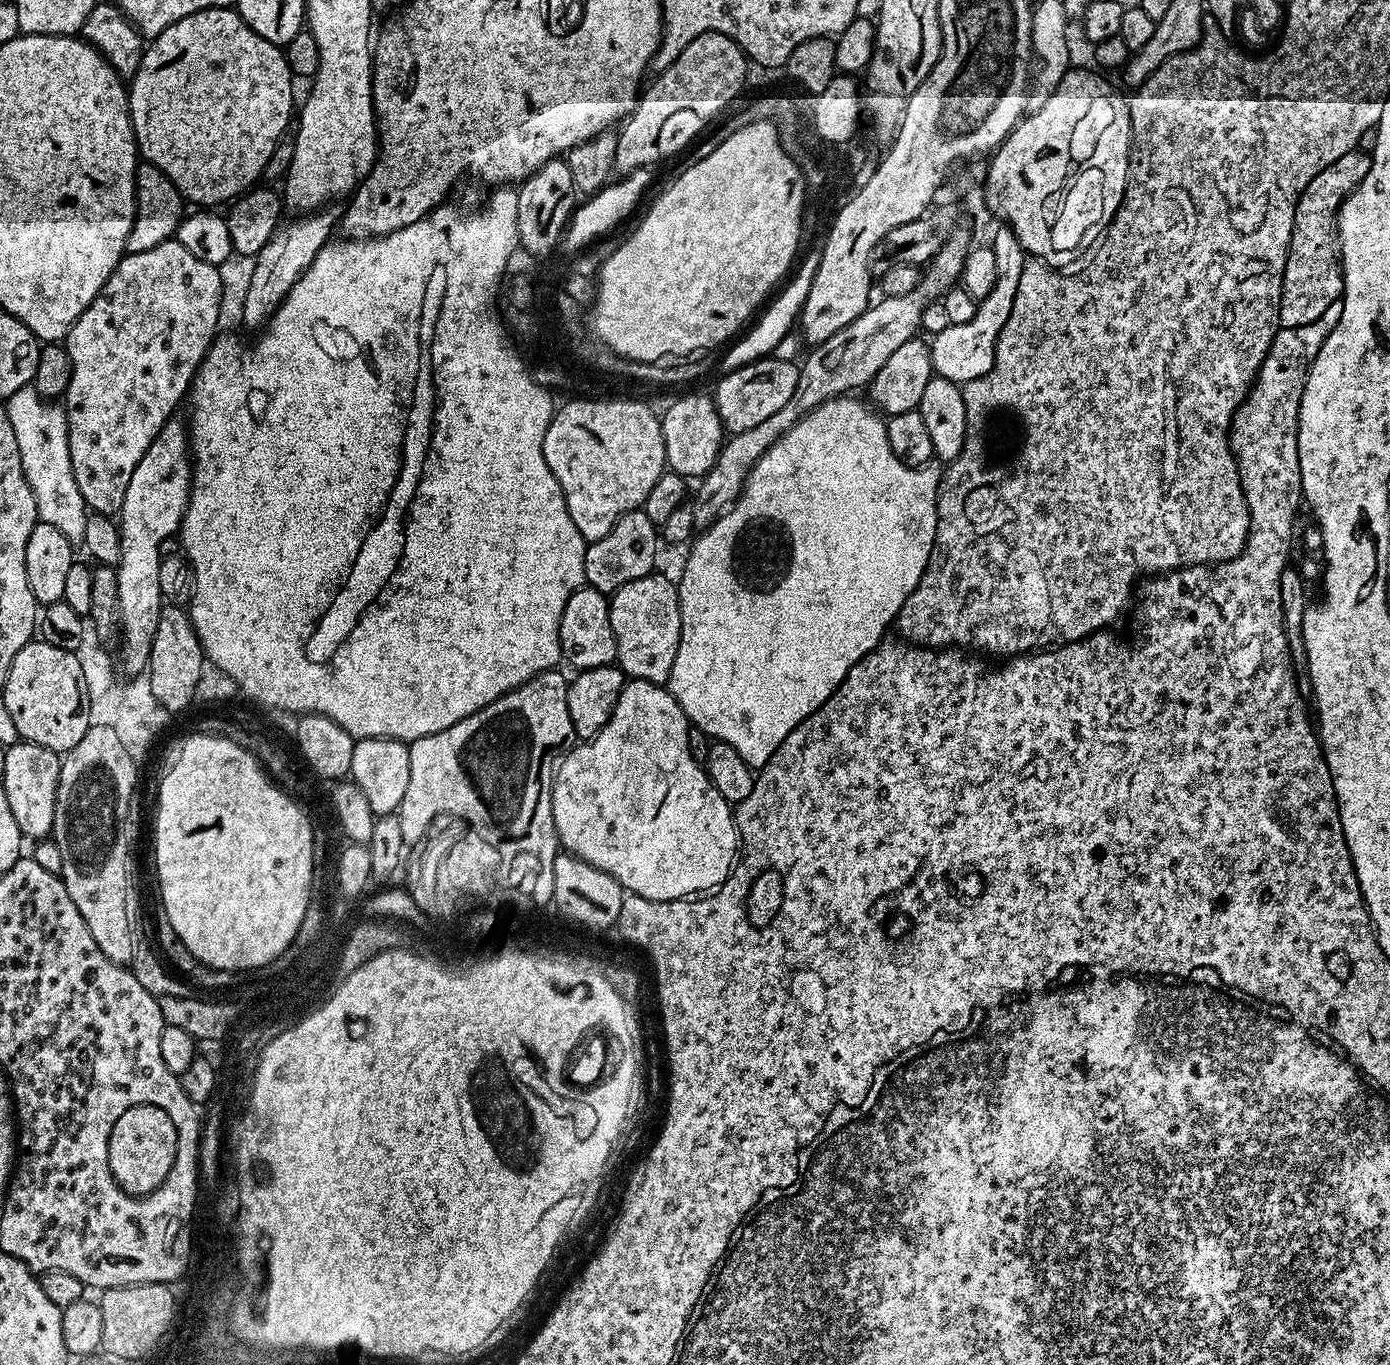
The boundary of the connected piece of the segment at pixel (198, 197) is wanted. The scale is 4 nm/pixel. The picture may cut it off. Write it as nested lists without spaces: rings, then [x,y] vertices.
[[[227,7],[207,8],[201,12],[190,14],[178,22],[174,22],[174,26],[162,30],[162,34],[158,34],[145,47],[142,66],[138,66],[136,75],[130,81],[128,113],[132,115],[132,129],[136,135],[139,155],[147,163],[158,166],[158,170],[162,170],[162,174],[166,174],[170,178],[170,182],[174,182],[174,186],[180,191],[185,201],[192,203],[193,200],[196,203],[193,205],[220,206],[216,204],[222,203],[223,200],[235,201],[237,197],[249,191],[263,177],[266,162],[270,158],[270,154],[274,154],[274,146],[278,142],[282,130],[286,130],[286,126],[293,119],[292,83],[294,83],[294,77],[292,71],[288,69],[288,59],[285,58],[283,51],[277,45],[258,35],[240,17],[239,12]]]

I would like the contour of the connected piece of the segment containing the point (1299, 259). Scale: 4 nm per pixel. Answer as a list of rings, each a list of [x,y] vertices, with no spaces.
[[[1353,150],[1342,154],[1338,162],[1330,162],[1326,170],[1322,170],[1302,190],[1294,210],[1294,226],[1292,237],[1288,243],[1288,257],[1286,270],[1282,278],[1282,294],[1280,295],[1280,327],[1297,328],[1307,326],[1318,318],[1322,318],[1330,310],[1332,304],[1337,303],[1344,294],[1344,269],[1340,266],[1340,250],[1338,247],[1338,233],[1336,218],[1340,214],[1340,207],[1346,197],[1370,174],[1372,165],[1371,155],[1367,151]]]

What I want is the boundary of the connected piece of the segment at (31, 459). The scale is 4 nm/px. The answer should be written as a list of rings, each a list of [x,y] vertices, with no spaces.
[[[34,386],[18,390],[8,397],[6,407],[10,426],[14,426],[14,438],[18,438],[22,470],[36,499],[39,523],[54,526],[54,530],[59,530],[73,549],[83,549],[86,505],[82,494],[78,494],[78,482],[74,482],[74,470],[70,466],[68,423],[63,407],[45,400]]]

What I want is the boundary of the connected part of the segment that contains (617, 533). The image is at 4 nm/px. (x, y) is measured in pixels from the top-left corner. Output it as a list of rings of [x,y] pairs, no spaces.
[[[643,510],[622,514],[622,518],[614,522],[605,536],[591,541],[584,549],[584,578],[587,587],[611,594],[626,586],[626,582],[634,582],[634,578],[650,575],[657,567],[656,544],[658,545],[657,525],[650,522]]]

